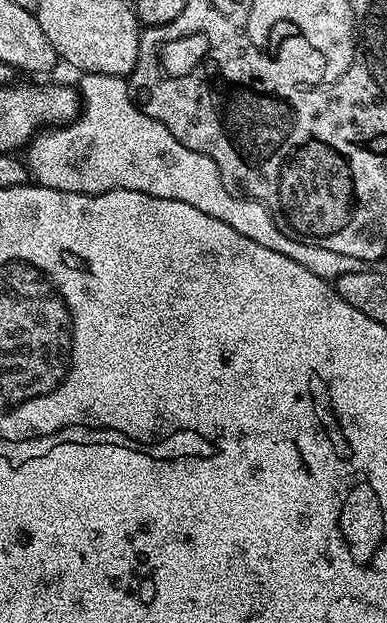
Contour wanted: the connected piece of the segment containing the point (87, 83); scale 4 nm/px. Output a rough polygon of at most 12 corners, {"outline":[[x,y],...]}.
{"outline":[[82,73],[80,112],[25,146],[35,182],[189,203],[335,282],[364,262],[292,239],[130,96]]}

